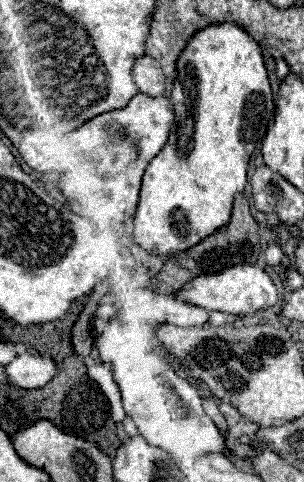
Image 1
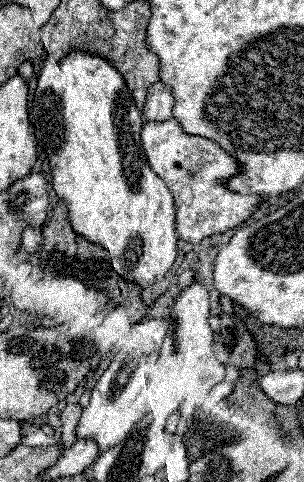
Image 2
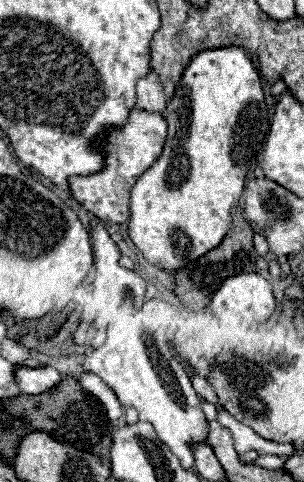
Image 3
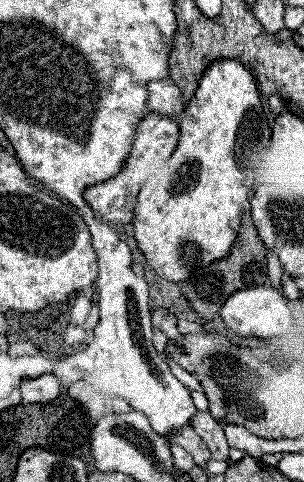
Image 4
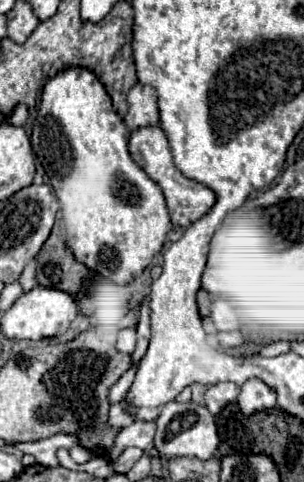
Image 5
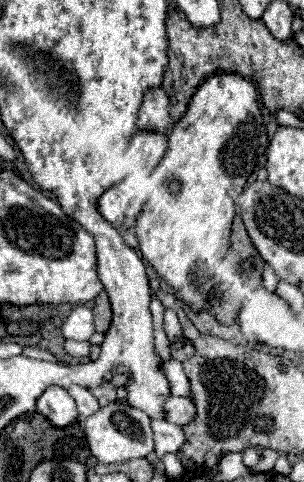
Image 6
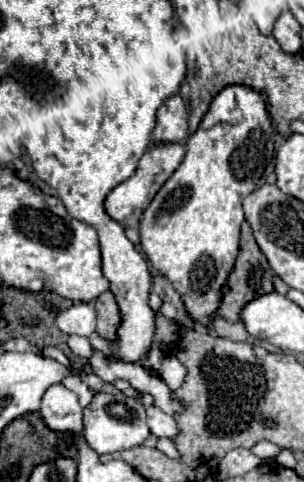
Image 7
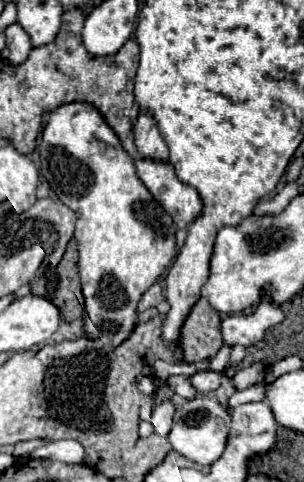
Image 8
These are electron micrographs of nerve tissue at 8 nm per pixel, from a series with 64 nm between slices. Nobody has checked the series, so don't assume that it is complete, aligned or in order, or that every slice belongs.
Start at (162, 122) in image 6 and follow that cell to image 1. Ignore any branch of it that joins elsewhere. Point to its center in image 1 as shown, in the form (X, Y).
(148, 75)

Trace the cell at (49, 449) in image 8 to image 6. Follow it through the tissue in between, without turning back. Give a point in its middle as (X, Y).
(231, 465)

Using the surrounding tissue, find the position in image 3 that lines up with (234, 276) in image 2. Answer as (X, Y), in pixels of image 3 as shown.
(75, 257)

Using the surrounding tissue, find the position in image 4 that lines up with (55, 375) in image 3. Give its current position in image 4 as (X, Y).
(52, 375)

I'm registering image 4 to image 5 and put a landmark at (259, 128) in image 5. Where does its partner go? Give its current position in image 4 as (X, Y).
(41, 125)

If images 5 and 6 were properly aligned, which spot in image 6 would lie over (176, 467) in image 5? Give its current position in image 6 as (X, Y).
(137, 476)

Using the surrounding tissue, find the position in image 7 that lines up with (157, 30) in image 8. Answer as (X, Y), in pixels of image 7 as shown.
(148, 24)

